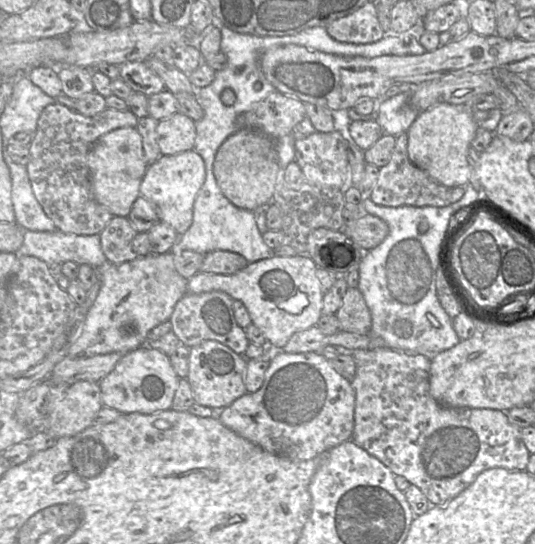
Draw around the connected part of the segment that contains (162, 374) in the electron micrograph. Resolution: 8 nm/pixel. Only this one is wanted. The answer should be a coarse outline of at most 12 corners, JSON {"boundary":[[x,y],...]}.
{"boundary":[[144,344],[99,381],[122,414],[171,408],[179,379]]}

